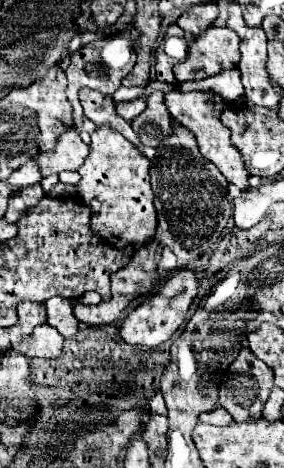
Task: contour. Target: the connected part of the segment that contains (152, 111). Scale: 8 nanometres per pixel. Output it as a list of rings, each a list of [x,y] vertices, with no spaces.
[[[156,91],[148,97],[148,107],[132,121],[132,129],[146,147],[158,147],[172,131],[172,117],[164,105],[164,93]]]

